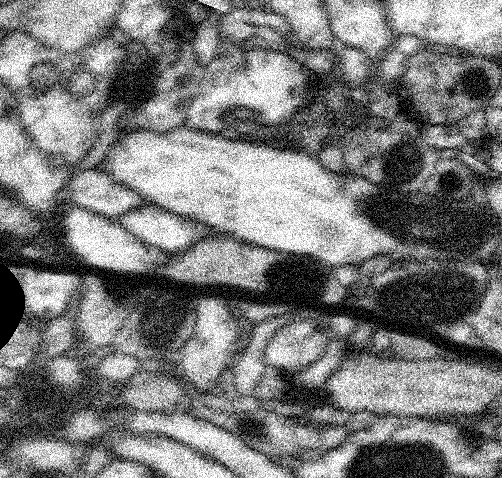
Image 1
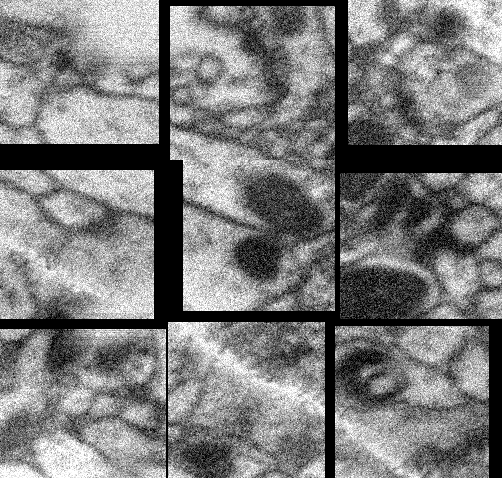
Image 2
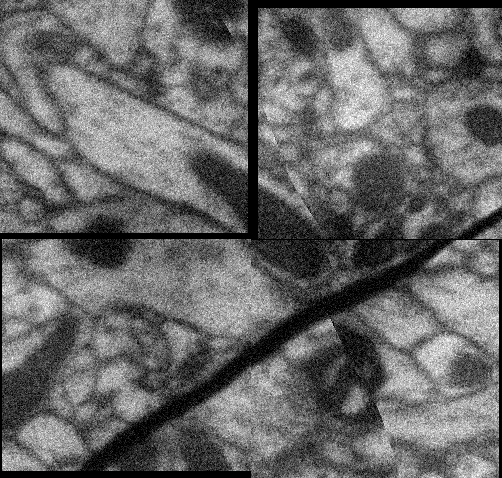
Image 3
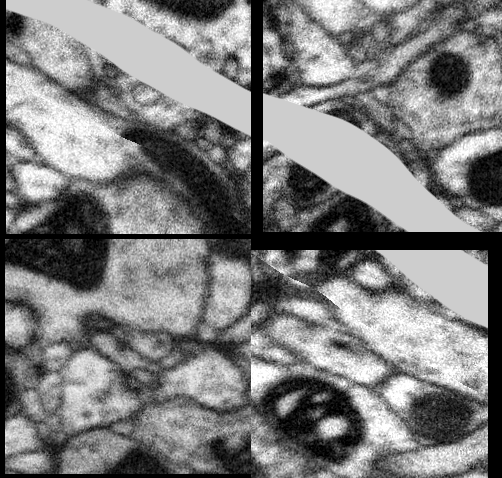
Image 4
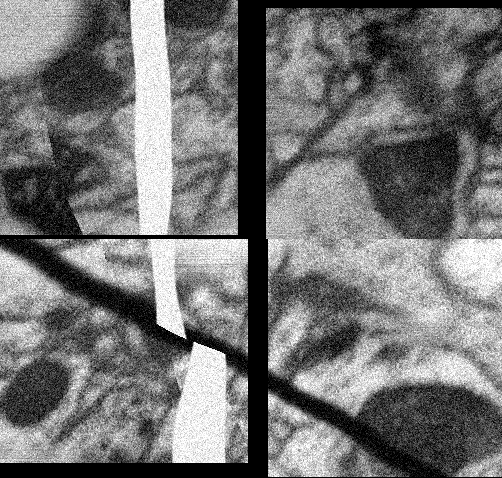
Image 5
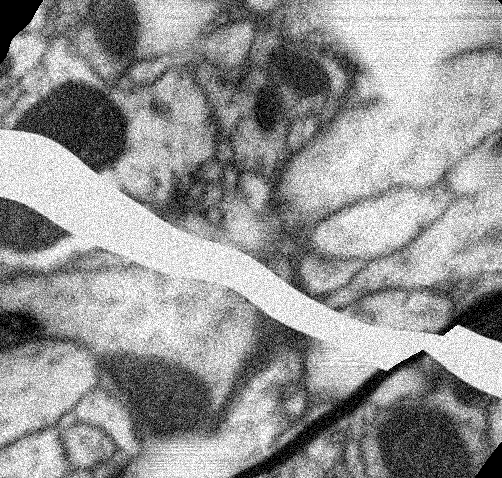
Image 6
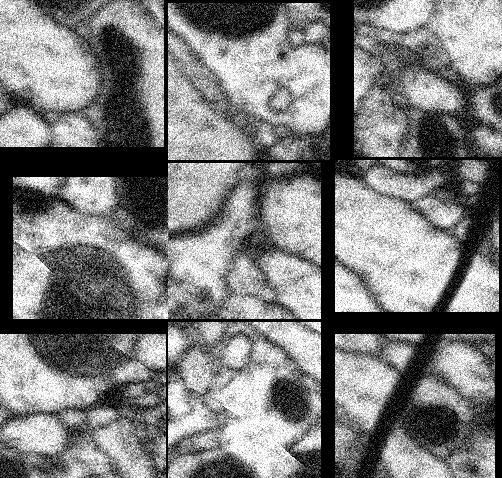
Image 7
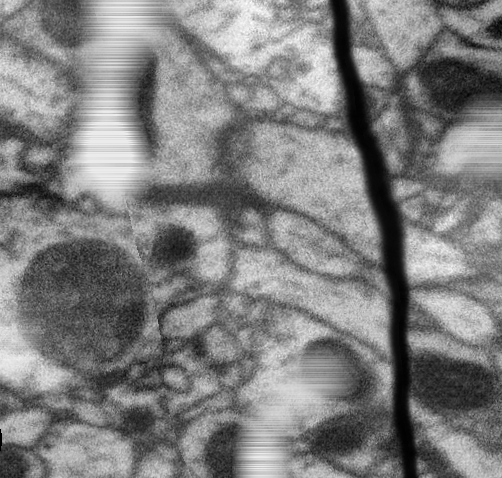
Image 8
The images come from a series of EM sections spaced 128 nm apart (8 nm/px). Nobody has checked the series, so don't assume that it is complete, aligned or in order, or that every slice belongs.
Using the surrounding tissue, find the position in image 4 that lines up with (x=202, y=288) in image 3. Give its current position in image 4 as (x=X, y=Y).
(x=156, y=303)

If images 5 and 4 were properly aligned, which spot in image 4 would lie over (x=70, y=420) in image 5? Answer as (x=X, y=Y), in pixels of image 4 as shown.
(x=472, y=134)

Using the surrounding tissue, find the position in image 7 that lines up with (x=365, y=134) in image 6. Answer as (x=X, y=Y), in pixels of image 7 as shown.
(x=407, y=240)

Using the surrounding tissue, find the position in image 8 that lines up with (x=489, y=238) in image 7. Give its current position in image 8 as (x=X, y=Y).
(x=483, y=227)

